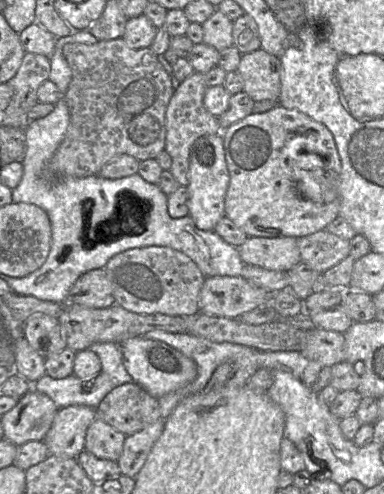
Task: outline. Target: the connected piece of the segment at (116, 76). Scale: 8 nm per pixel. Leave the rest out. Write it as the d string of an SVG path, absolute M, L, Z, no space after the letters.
M116 38L111 40L98 40L94 44L87 43L67 43L62 50L63 56L67 60L69 67L72 71L71 86L77 86L78 96L80 97L80 110L77 113L70 114L70 122L66 135L59 147L55 151L52 158L46 164L43 169L43 179L50 185L60 184L66 179L83 178L91 175L98 175L101 168L113 160L114 158L127 154L133 156L139 161L147 159L155 159L158 154L165 149L166 139L166 109L169 100L176 87L174 76L170 76L158 60L157 54L151 47L145 47L140 49L134 49L129 47L123 38Z

